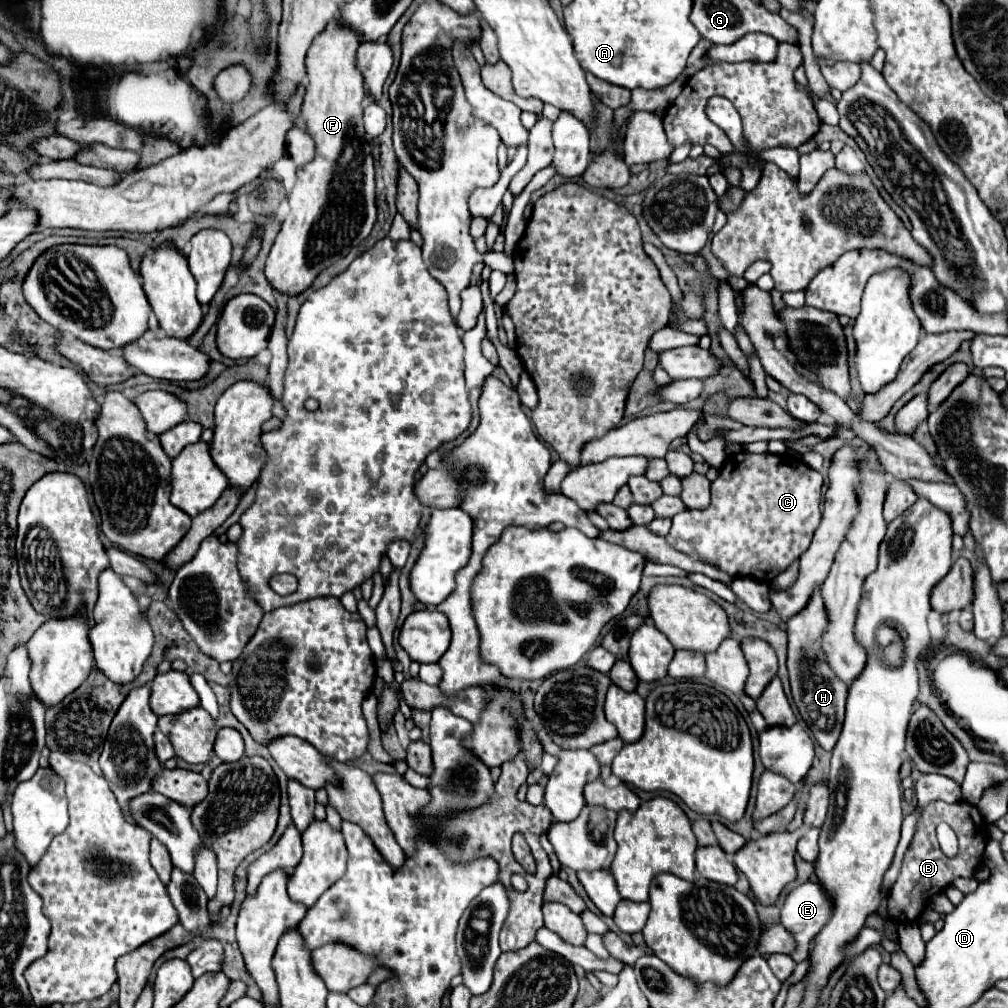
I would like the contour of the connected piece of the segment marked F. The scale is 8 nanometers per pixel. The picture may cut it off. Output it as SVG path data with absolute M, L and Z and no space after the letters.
M333 19L323 33L319 33L309 51L307 51L307 93L301 107L301 119L309 135L317 145L315 159L297 169L297 181L289 193L289 215L281 225L281 231L271 247L271 253L265 263L265 277L269 285L287 295L299 295L313 285L317 275L325 271L329 265L345 257L353 247L357 247L369 233L375 223L375 169L371 157L371 145L365 141L363 127L363 99L365 99L365 83L359 73L355 53L361 45L361 33L349 29L347 25Z

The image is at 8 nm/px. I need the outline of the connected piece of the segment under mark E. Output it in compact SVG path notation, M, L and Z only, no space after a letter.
M807 881L787 895L781 909L781 925L795 937L797 947L791 953L795 963L809 957L809 943L825 927L831 913L831 901L819 883Z

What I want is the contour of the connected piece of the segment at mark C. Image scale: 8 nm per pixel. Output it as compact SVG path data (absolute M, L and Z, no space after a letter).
M745 449L729 453L719 469L719 477L711 483L713 503L701 511L685 509L677 513L665 539L675 549L731 577L751 577L769 585L807 551L821 521L821 487L821 473L791 453L755 455Z

